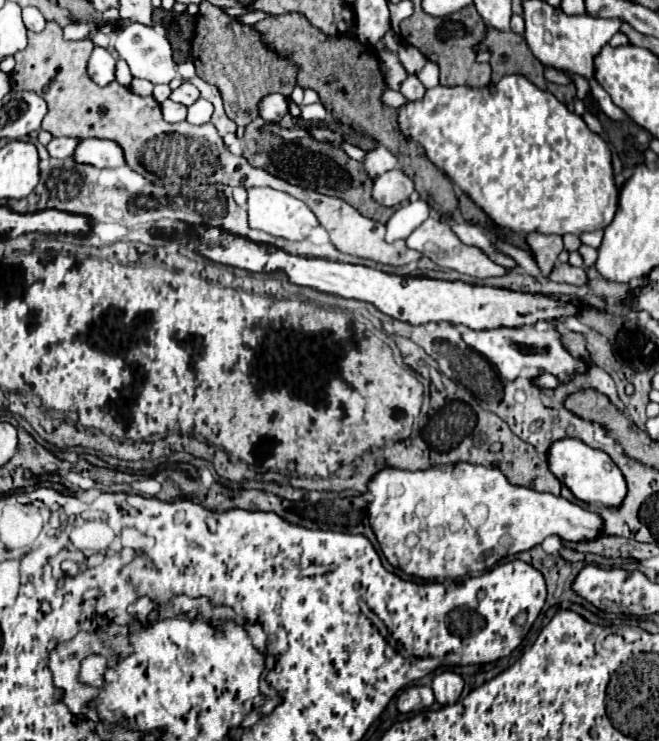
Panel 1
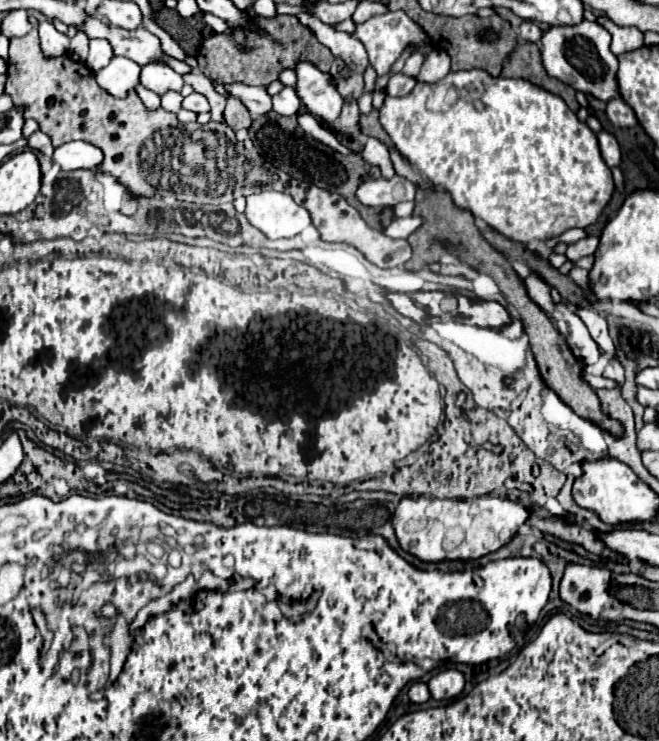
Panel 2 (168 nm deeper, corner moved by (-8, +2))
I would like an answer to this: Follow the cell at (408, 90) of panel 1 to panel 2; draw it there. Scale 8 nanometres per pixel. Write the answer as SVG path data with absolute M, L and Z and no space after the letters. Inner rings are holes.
M402 72L394 74L388 84L386 84L386 94L390 96L404 96L406 92L410 92L410 88L414 88L416 84L416 78L410 78L410 76L404 76Z

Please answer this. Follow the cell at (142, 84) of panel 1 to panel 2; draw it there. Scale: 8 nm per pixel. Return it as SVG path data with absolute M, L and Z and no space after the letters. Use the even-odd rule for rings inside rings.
M138 86L138 96L140 96L140 100L144 102L144 106L146 106L148 110L160 108L160 96L154 94L152 90L146 90L144 86Z

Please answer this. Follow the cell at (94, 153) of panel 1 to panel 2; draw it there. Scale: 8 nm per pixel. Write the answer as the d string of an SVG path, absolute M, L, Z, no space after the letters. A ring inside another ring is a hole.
M82 140L66 142L54 148L52 162L58 164L62 170L94 170L102 162L102 152L98 152L98 148Z

